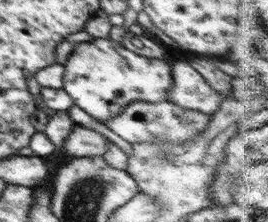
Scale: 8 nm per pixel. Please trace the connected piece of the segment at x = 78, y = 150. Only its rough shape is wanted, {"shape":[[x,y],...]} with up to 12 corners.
{"shape":[[75,125],[64,140],[67,157],[103,156],[108,140]]}

